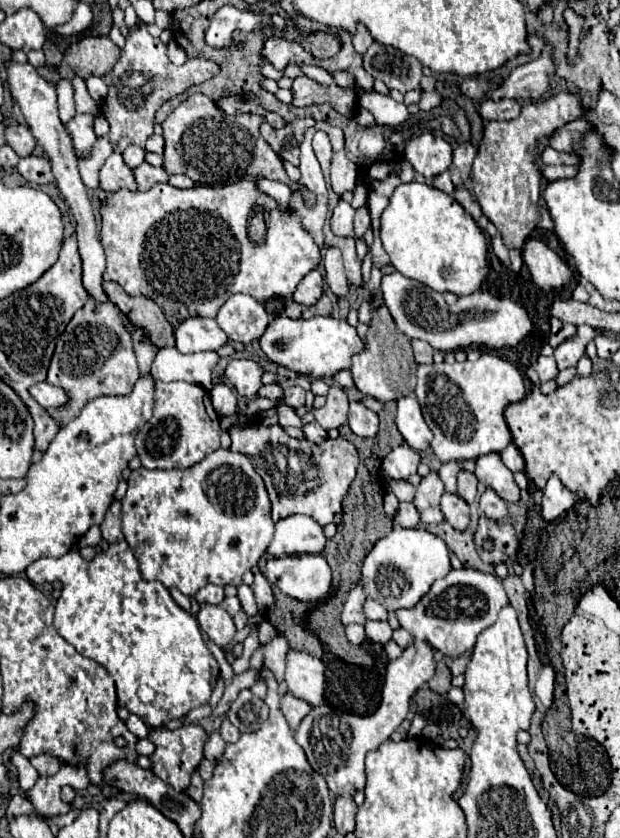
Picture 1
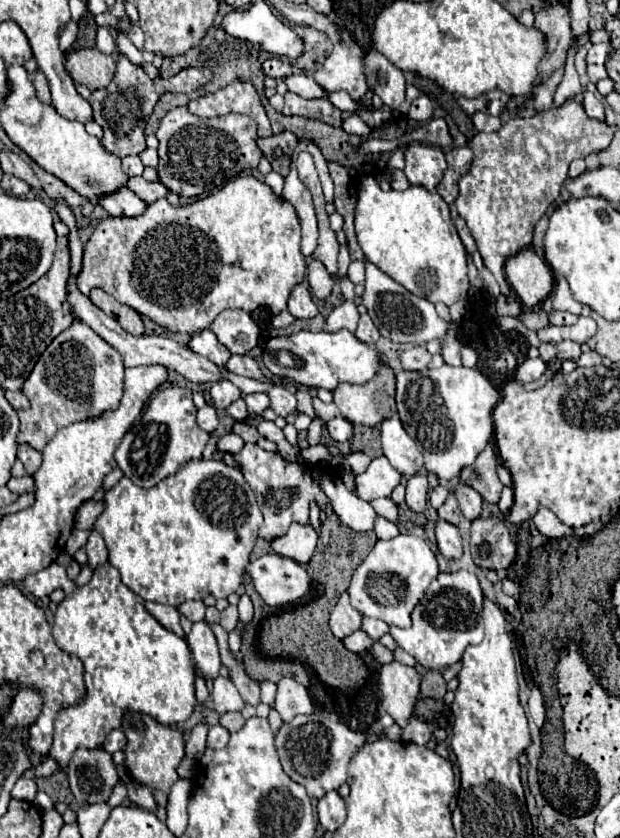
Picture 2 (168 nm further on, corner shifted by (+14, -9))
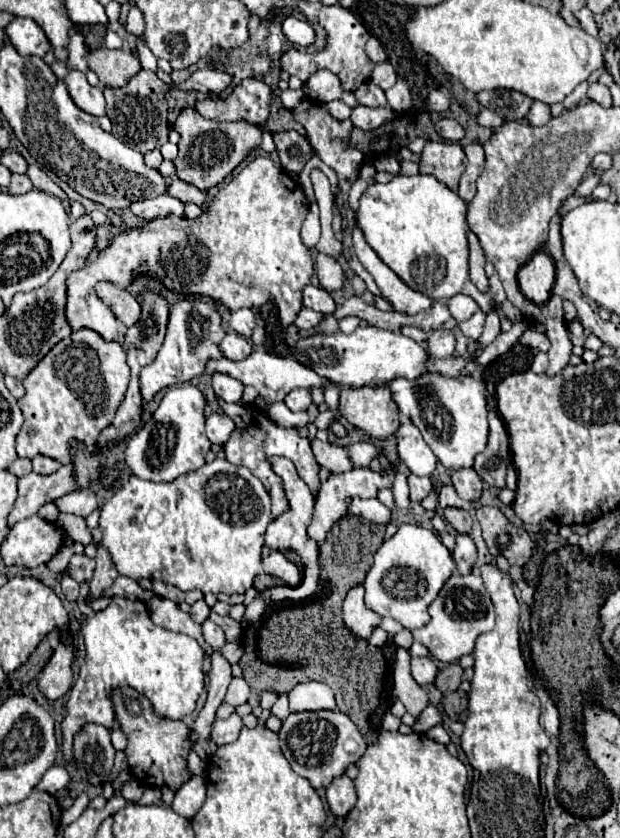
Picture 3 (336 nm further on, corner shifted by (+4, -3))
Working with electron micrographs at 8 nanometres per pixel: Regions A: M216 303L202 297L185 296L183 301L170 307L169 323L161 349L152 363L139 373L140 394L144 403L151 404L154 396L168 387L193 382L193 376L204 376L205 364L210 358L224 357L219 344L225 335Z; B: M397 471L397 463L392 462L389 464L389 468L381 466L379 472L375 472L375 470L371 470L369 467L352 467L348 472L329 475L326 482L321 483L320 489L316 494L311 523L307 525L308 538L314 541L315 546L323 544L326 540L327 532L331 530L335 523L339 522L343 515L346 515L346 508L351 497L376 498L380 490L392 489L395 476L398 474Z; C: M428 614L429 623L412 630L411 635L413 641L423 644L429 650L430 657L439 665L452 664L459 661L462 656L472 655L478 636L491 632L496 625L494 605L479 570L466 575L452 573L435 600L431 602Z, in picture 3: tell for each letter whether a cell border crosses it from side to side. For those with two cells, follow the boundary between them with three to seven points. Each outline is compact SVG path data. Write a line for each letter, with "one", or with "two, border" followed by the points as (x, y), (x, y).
A: one
B: one
C: one

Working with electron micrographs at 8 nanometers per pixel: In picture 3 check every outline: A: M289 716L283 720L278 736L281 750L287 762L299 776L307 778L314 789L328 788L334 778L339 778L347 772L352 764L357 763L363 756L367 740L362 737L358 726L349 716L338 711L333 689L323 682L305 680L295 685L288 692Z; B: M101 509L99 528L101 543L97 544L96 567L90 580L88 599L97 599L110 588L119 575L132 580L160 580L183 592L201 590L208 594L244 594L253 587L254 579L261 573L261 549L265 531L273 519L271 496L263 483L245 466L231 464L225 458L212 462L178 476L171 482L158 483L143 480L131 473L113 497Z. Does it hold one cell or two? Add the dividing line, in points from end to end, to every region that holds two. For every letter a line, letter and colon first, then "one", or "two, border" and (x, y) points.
A: two, border (337, 711), (319, 709), (290, 713)
B: two, border (99, 543), (109, 552), (112, 562), (120, 574)

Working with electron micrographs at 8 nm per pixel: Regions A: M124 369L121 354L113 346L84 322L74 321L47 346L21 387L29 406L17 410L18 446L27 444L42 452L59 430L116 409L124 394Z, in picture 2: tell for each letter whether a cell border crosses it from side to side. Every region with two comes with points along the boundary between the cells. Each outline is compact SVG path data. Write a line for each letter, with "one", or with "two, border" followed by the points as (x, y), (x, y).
A: one

